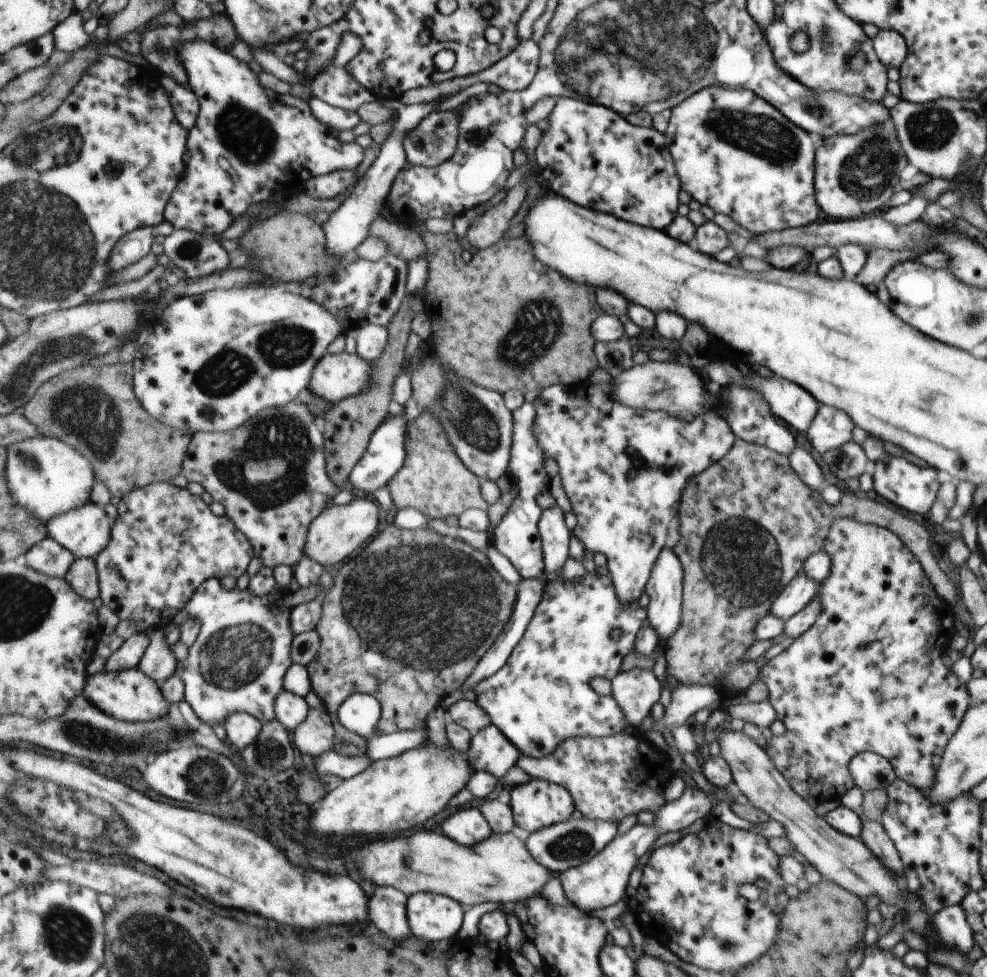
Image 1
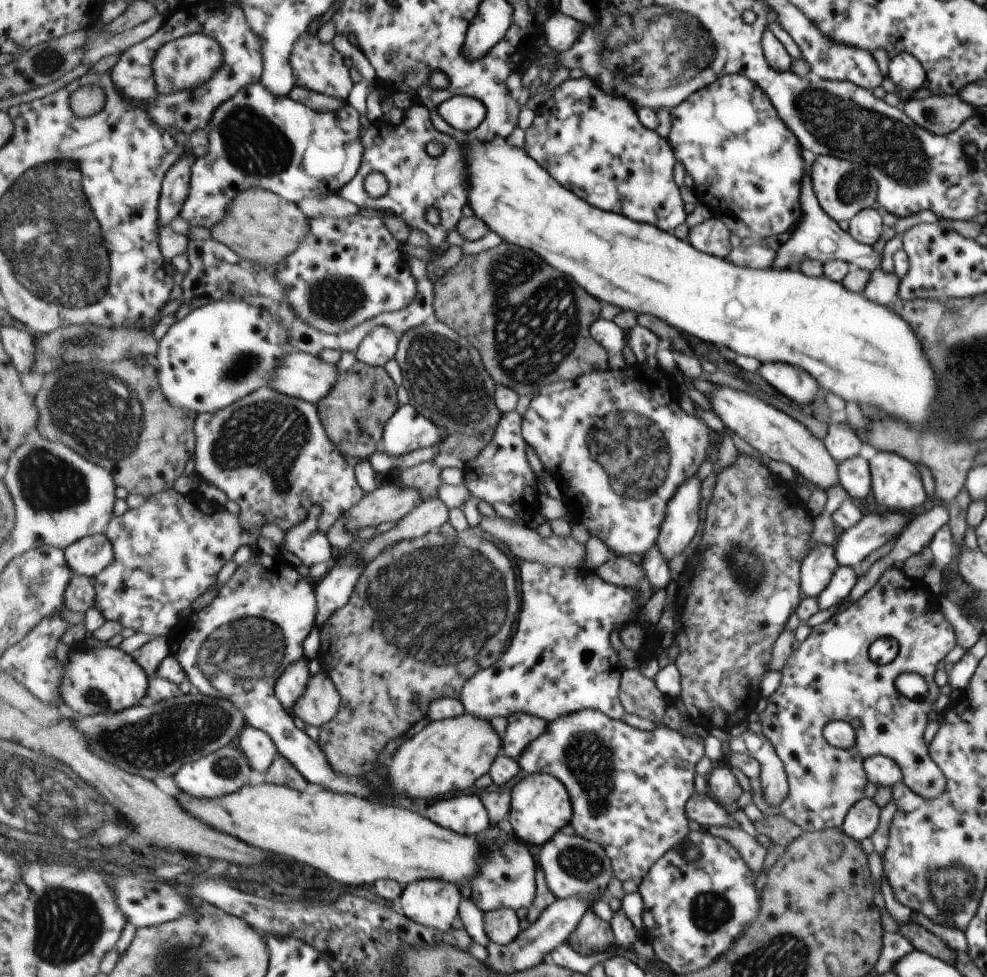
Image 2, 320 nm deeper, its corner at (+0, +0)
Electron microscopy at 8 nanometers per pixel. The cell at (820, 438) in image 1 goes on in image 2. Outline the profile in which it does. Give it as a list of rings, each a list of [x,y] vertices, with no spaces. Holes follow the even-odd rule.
[[[841,417],[829,421],[827,434],[821,442],[838,464],[856,457],[861,446],[858,436]]]

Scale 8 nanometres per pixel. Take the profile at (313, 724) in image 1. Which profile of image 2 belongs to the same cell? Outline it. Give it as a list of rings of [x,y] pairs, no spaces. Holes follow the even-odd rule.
[[[321,670],[309,679],[303,696],[292,710],[306,725],[321,728],[337,716],[342,700],[342,694],[333,679]]]

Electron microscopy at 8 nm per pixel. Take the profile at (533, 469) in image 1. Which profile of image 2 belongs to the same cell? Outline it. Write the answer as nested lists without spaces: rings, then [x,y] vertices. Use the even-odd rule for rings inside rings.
[[[515,411],[503,414],[500,423],[495,426],[493,440],[477,458],[468,462],[464,484],[471,496],[491,504],[499,517],[513,519],[517,516],[520,520],[529,521],[535,513],[540,514],[540,500],[537,478],[527,463],[522,420],[523,416]]]

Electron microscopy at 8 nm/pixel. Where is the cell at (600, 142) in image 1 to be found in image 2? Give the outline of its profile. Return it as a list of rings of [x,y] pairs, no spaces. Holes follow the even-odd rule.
[[[587,74],[580,79],[571,79],[571,86],[560,84],[544,103],[537,106],[535,118],[525,130],[523,148],[562,185],[597,208],[657,226],[663,232],[675,230],[685,218],[683,202],[671,176],[675,160],[667,142],[639,122],[637,106],[629,99],[598,87]]]

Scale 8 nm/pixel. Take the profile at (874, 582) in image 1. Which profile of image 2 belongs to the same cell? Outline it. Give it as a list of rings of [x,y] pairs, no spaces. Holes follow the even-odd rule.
[[[886,568],[879,580],[856,602],[847,605],[826,622],[812,626],[804,642],[791,651],[784,666],[779,669],[779,684],[767,697],[767,707],[758,714],[761,732],[782,762],[788,782],[786,798],[776,807],[769,806],[763,800],[758,777],[760,766],[755,758],[733,752],[725,762],[728,766],[739,768],[748,778],[751,803],[763,816],[785,817],[808,833],[839,828],[853,804],[864,798],[867,776],[863,764],[865,759],[873,755],[885,755],[896,761],[903,773],[902,783],[917,796],[932,799],[943,794],[946,778],[937,764],[927,756],[923,728],[927,724],[927,712],[939,696],[939,688],[933,682],[935,664],[955,646],[955,639],[956,633],[953,632],[951,622],[937,610],[937,604],[929,600],[925,588],[919,586],[917,577],[911,580],[892,568]],[[878,638],[892,638],[898,644],[896,655],[889,664],[875,664],[869,660],[868,646]],[[901,673],[917,673],[925,681],[927,690],[923,702],[908,699],[895,688],[894,680]],[[831,721],[846,722],[854,730],[854,744],[851,748],[836,749],[823,738],[823,727]]]

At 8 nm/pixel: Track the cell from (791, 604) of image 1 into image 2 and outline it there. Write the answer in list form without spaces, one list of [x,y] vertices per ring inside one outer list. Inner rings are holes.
[[[815,543],[801,563],[800,587],[806,597],[817,597],[831,582],[836,568],[834,548],[825,543]]]

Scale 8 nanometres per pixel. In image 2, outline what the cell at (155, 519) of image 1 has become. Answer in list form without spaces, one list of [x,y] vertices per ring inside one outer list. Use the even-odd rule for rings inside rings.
[[[174,489],[163,491],[154,495],[150,495],[146,502],[136,509],[128,509],[125,513],[120,516],[114,516],[111,523],[109,523],[108,530],[106,532],[109,540],[112,541],[114,548],[114,559],[113,562],[95,578],[95,585],[97,591],[96,608],[103,614],[106,620],[117,620],[125,628],[132,628],[137,633],[145,633],[152,637],[164,636],[167,638],[172,628],[177,623],[182,623],[184,620],[181,619],[181,612],[185,608],[189,608],[201,595],[209,590],[215,582],[217,582],[217,576],[221,572],[221,568],[233,560],[235,552],[243,546],[243,544],[250,544],[252,546],[251,552],[257,550],[257,537],[255,537],[248,530],[246,532],[243,525],[239,522],[235,514],[228,512],[223,506],[216,506],[206,500],[198,490],[194,490],[186,495],[179,494]]]

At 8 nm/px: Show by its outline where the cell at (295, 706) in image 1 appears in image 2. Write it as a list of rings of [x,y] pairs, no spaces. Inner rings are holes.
[[[306,656],[303,659],[297,659],[296,663],[289,666],[284,674],[277,679],[277,698],[286,709],[293,708],[307,688],[309,679],[312,677],[310,660]]]

